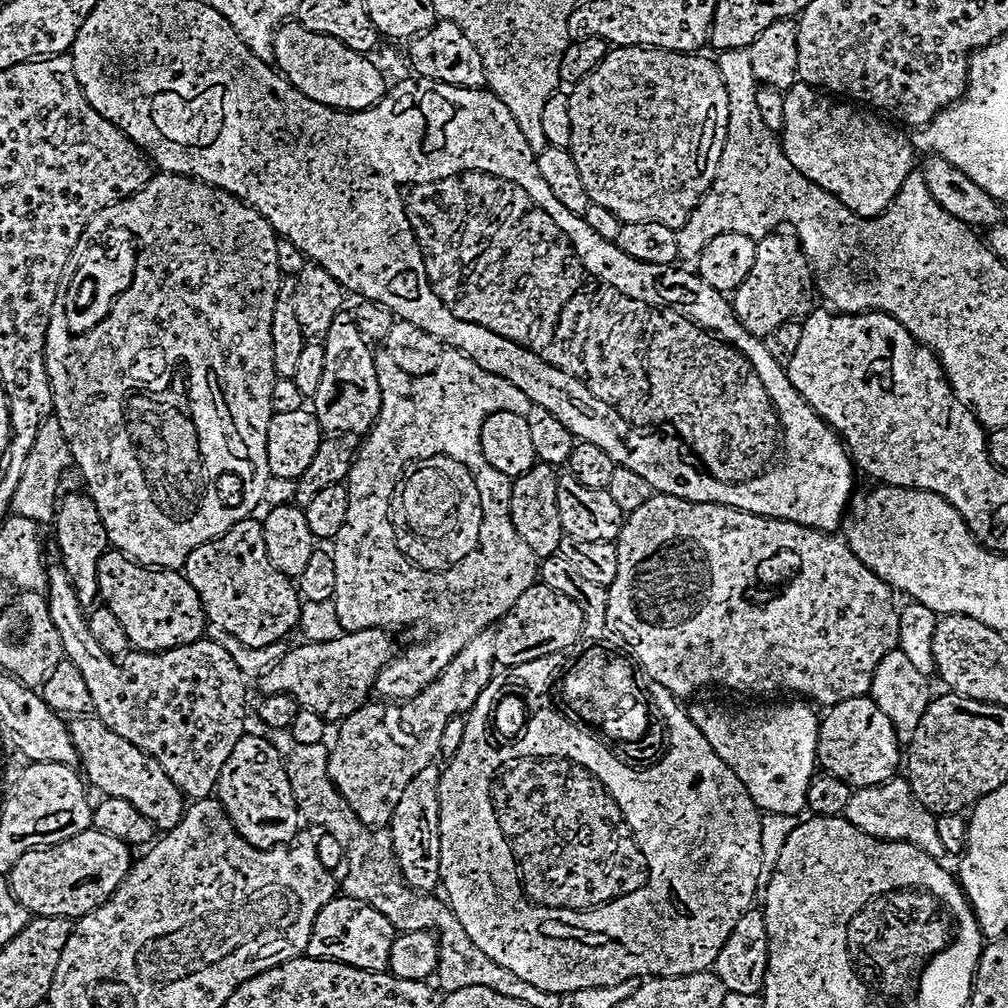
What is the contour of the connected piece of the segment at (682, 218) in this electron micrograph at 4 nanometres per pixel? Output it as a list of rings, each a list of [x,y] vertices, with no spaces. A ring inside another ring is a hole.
[[[638,44],[609,47],[606,58],[582,82],[571,85],[570,149],[589,201],[606,206],[623,223],[662,222],[681,228],[711,188],[728,133],[730,102],[715,59]]]

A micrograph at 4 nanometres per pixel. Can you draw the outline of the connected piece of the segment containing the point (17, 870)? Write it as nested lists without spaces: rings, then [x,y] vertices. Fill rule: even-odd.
[[[91,827],[82,830],[82,834],[74,834],[74,838],[66,838],[60,844],[26,850],[26,854],[22,854],[22,858],[18,858],[18,862],[14,862],[14,866],[6,873],[6,879],[16,901],[33,917],[79,918],[109,900],[114,890],[118,890],[118,886],[126,878],[134,863],[131,851],[133,852],[133,849],[127,840],[119,840],[114,838],[114,834],[106,834]]]

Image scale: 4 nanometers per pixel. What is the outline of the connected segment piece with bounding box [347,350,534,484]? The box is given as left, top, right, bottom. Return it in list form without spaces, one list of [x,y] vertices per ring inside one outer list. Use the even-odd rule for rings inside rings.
[[[459,350],[445,351],[442,362],[425,376],[406,374],[386,351],[377,351],[375,358],[380,413],[376,425],[367,433],[372,444],[359,445],[347,480],[376,480],[376,476],[380,476],[380,480],[392,480],[392,476],[400,472],[400,464],[404,464],[408,456],[416,456],[416,452],[420,452],[420,456],[428,456],[428,452],[452,452],[452,456],[460,456],[464,464],[472,464],[474,483],[492,484],[492,480],[484,480],[484,476],[492,476],[494,466],[490,466],[486,454],[482,454],[482,422],[491,412],[515,410],[527,414],[534,407],[532,400],[518,390],[514,382],[478,366]],[[384,432],[388,432],[388,440],[384,440]],[[392,432],[416,432],[416,440],[404,440],[404,448],[396,448],[400,440],[392,440]],[[416,444],[420,444],[420,448],[416,448]]]

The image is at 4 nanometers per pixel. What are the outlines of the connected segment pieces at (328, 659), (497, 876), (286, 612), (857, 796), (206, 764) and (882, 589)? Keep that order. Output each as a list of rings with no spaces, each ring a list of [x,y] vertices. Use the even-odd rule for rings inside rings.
[[[363,628],[357,632],[345,632],[344,635],[334,638],[330,642],[300,642],[297,648],[289,647],[284,657],[270,665],[258,678],[261,693],[290,694],[301,708],[309,708],[329,722],[345,720],[354,710],[369,703],[368,691],[373,691],[376,675],[388,664],[394,655],[392,640],[387,631],[382,628]]]
[[[680,708],[670,712],[670,747],[662,762],[636,767],[625,762],[603,740],[591,732],[568,728],[560,716],[547,713],[530,730],[529,737],[513,752],[492,752],[479,729],[468,730],[452,759],[443,765],[440,777],[440,874],[442,888],[448,891],[447,903],[462,922],[466,934],[494,962],[514,970],[518,978],[550,990],[571,994],[583,988],[612,988],[637,978],[681,976],[711,969],[724,943],[736,929],[744,913],[753,907],[752,899],[760,888],[760,875],[766,872],[763,862],[762,812],[756,807],[746,786],[734,770],[716,753],[708,739],[700,733],[691,715]]]
[[[259,519],[240,520],[226,534],[215,536],[202,546],[192,549],[182,569],[183,576],[194,586],[204,608],[205,617],[217,623],[222,630],[238,638],[246,646],[270,646],[281,643],[288,631],[295,629],[300,623],[300,605],[302,597],[297,585],[289,577],[284,576],[272,565],[266,554],[264,541],[264,525]]]
[[[893,778],[881,784],[855,789],[850,802],[846,802],[843,817],[858,830],[879,840],[901,840],[918,846],[926,854],[935,857],[944,852],[942,842],[936,833],[937,813],[918,802],[907,779]]]
[[[60,562],[49,563],[48,605],[50,618],[58,626],[58,638],[62,638],[64,655],[74,666],[78,666],[82,679],[90,690],[92,712],[114,734],[126,738],[138,746],[148,756],[154,757],[158,766],[170,774],[174,786],[178,786],[185,797],[202,800],[211,797],[216,790],[222,766],[230,758],[230,750],[245,735],[244,707],[248,704],[246,677],[234,666],[234,658],[214,641],[201,638],[177,648],[167,648],[164,652],[141,652],[129,650],[120,655],[112,655],[90,634],[85,609],[78,602],[78,594],[70,582]]]
[[[654,494],[642,502],[638,510],[627,513],[620,535],[614,541],[618,550],[618,574],[614,582],[607,585],[611,631],[616,631],[628,643],[627,651],[642,669],[643,675],[657,680],[666,691],[676,696],[692,696],[699,688],[708,688],[711,684],[733,688],[736,692],[796,692],[792,694],[823,706],[837,704],[846,698],[869,695],[876,667],[900,643],[900,608],[893,589],[878,578],[874,570],[864,565],[847,543],[838,537],[820,532],[817,528],[807,528],[798,522],[750,514],[725,504],[699,504],[677,496]]]

